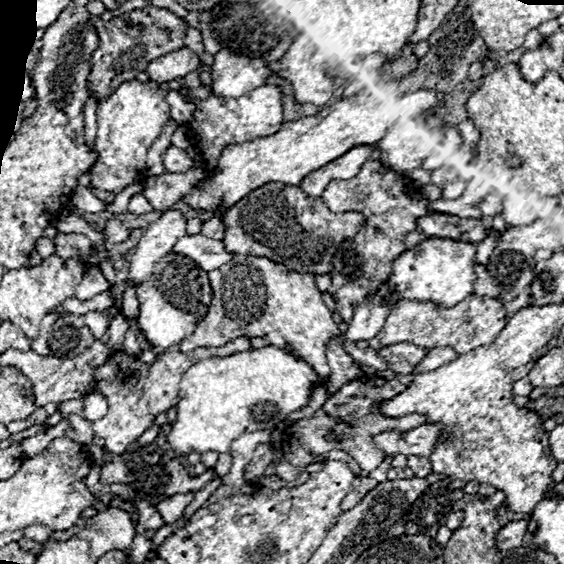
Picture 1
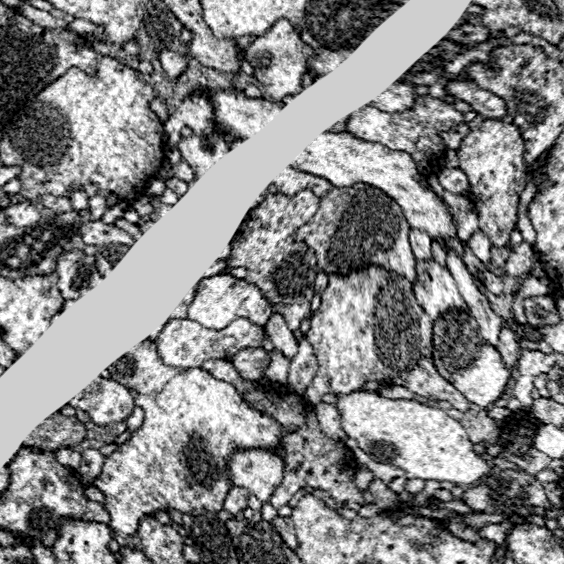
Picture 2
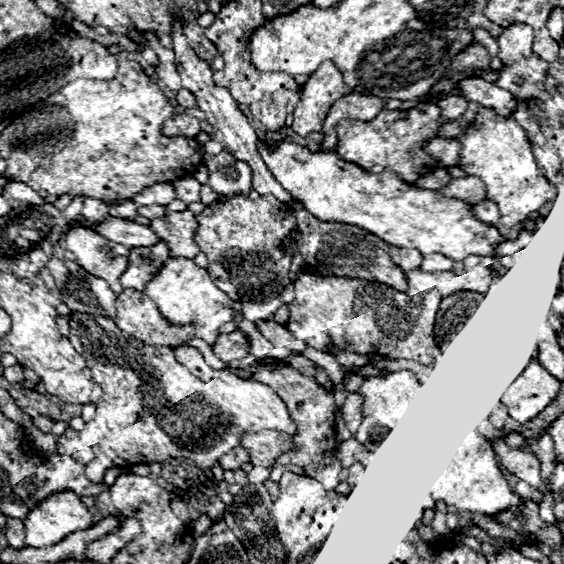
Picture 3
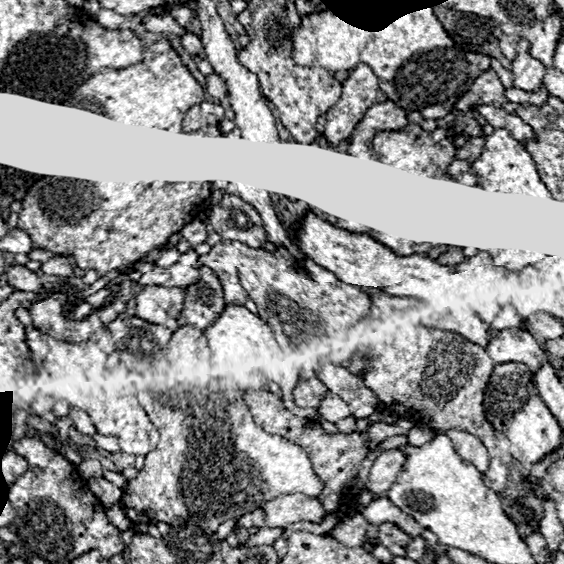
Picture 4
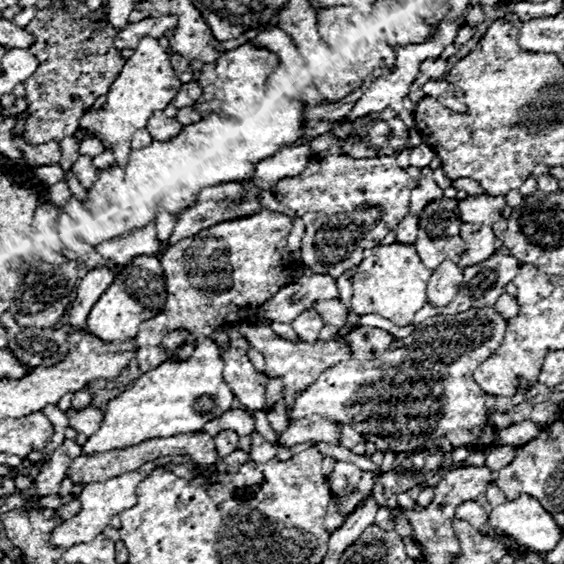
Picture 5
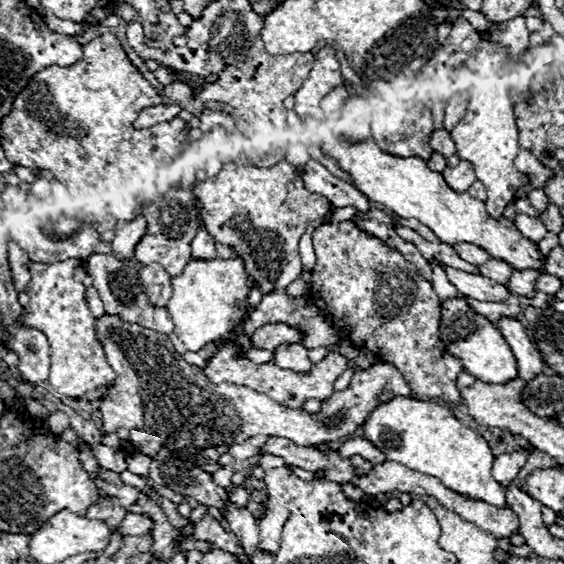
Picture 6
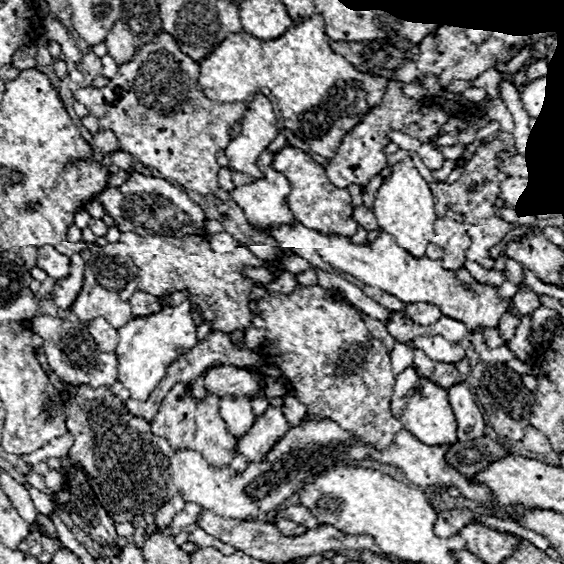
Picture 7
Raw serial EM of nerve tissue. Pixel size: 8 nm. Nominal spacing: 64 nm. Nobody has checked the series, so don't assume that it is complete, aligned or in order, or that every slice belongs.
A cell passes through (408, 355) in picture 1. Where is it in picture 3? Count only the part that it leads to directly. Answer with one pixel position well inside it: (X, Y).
(230, 347)

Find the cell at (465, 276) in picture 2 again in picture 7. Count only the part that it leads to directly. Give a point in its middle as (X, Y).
(471, 422)

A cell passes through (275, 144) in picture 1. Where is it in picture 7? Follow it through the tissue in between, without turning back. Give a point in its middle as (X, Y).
(368, 257)

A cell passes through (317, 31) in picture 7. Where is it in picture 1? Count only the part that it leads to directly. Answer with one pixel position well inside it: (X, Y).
(370, 12)

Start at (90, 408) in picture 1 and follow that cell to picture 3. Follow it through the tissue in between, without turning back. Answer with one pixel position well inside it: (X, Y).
(561, 479)

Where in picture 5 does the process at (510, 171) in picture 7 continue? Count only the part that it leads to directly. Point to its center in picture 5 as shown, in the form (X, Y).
(1, 31)

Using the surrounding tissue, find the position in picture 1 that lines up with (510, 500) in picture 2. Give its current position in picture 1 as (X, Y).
(136, 482)

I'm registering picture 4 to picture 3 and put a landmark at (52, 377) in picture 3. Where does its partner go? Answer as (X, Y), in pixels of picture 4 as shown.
(105, 420)

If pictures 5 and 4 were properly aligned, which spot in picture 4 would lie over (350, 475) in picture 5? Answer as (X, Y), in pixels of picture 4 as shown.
(255, 556)

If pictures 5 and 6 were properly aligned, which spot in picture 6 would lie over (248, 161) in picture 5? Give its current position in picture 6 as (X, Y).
(358, 182)

